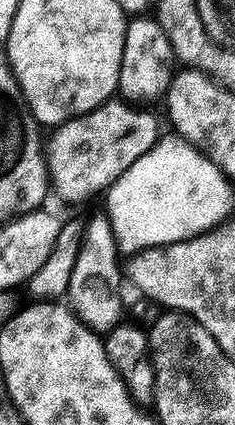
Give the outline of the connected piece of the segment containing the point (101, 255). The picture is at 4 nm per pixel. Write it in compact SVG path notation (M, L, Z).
M101 214L93 221L88 221L81 238L81 252L75 258L75 266L71 270L67 304L73 315L96 334L108 334L122 319L121 300L116 290L109 285L119 283L121 276L123 280L123 268L117 265L117 256L117 239L113 236L108 215Z

